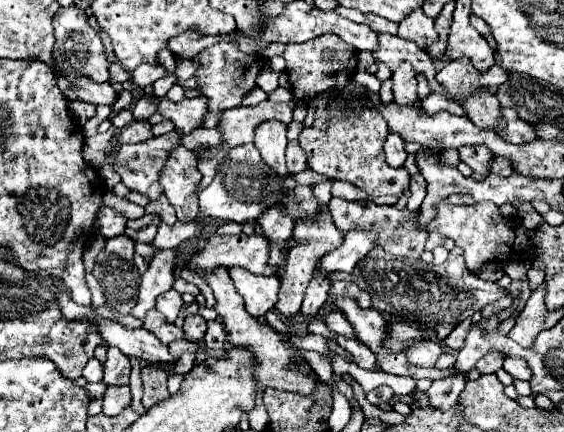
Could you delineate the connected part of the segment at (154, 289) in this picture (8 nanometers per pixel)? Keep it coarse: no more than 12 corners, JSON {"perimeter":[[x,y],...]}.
{"perimeter":[[176,249],[154,255],[132,317],[144,319],[174,285]]}

